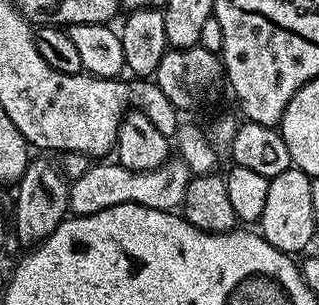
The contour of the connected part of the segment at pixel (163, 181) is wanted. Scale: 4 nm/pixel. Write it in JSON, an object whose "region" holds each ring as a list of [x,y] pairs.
{"region":[[[179,156],[169,157],[157,170],[131,170],[115,160],[100,160],[89,170],[82,172],[82,176],[71,179],[68,188],[68,208],[73,215],[82,218],[127,202],[172,212],[183,203],[188,182],[193,176]]]}

